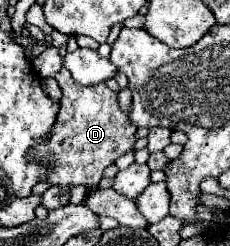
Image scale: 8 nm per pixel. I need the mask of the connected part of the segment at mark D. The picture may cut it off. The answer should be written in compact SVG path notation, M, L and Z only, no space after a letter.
M61 68L61 72L55 74L53 78L57 80L63 92L59 100L59 114L51 132L47 134L47 140L35 144L27 152L27 158L31 162L39 160L43 166L47 166L47 176L43 178L43 182L49 182L51 186L97 186L103 176L103 170L109 164L113 164L121 154L133 148L137 140L137 128L129 122L129 116L119 108L117 94L109 90L105 84L75 84L75 80L65 68Z

